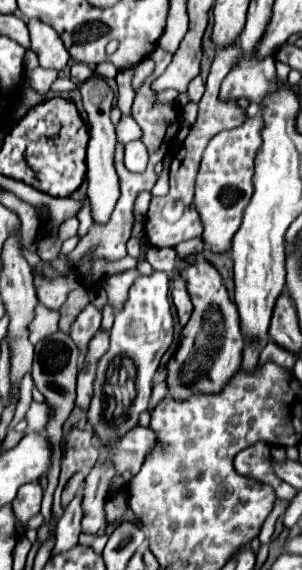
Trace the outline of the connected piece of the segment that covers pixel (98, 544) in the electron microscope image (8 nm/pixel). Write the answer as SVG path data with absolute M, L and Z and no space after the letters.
M80 534L80 544L86 544L86 542L92 542L92 548L96 554L102 554L106 542L108 542L108 534L102 534L102 536L86 536L86 534Z

